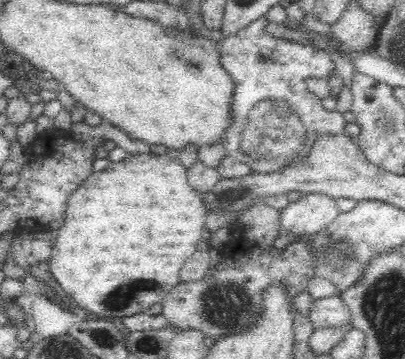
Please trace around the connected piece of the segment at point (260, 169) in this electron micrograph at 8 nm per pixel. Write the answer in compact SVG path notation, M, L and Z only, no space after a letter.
M259 17L257 20L250 22L246 28L239 30L235 36L229 36L229 38L225 38L225 40L222 40L219 43L219 61L221 61L221 67L227 71L227 74L231 76L231 81L233 81L233 96L231 96L231 102L229 102L229 124L227 124L227 128L225 128L223 136L221 136L221 144L225 148L226 156L249 165L249 167L251 167L251 172L255 173L272 173L283 167L289 166L290 164L296 163L297 161L306 159L307 156L309 156L309 151L312 149L315 141L321 135L336 135L342 133L343 128L346 125L346 121L339 111L328 111L321 105L321 99L317 95L309 92L309 89L305 87L304 80L307 77L329 80L332 76L339 76L339 72L335 68L335 61L331 59L330 54L317 50L314 46L302 46L301 44L292 44L285 40L276 40L264 32L263 26L266 26L267 23L265 17Z

